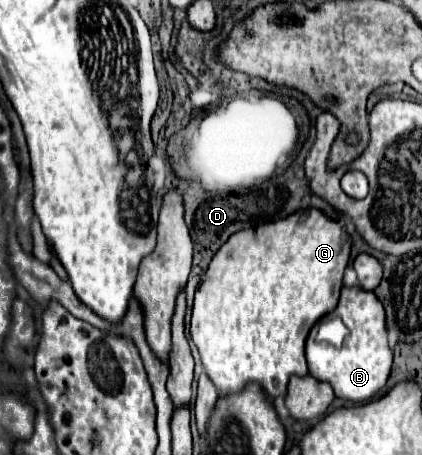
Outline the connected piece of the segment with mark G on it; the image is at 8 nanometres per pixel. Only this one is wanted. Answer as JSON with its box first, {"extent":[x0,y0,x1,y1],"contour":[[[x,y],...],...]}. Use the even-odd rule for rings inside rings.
{"extent":[190,208,352,398],"contour":[[[316,208],[294,212],[292,216],[286,216],[284,220],[268,222],[268,224],[262,224],[258,228],[240,230],[240,232],[232,234],[220,246],[220,250],[212,258],[212,262],[210,262],[208,270],[204,272],[202,282],[200,282],[198,290],[196,290],[194,310],[192,310],[192,322],[190,322],[190,334],[192,334],[194,344],[198,346],[198,352],[200,352],[202,364],[204,364],[204,370],[206,370],[208,378],[214,382],[214,386],[218,388],[220,396],[242,390],[246,382],[258,382],[270,398],[278,398],[278,396],[284,396],[286,394],[286,386],[288,386],[290,376],[306,376],[308,374],[308,366],[306,366],[306,358],[304,358],[304,342],[306,342],[306,336],[308,336],[310,328],[322,316],[326,316],[328,312],[332,312],[336,308],[336,304],[338,304],[340,288],[342,288],[342,274],[344,274],[344,270],[348,266],[348,260],[350,260],[350,246],[352,246],[352,236],[344,230],[342,222],[328,218],[326,214],[322,214]]]}

